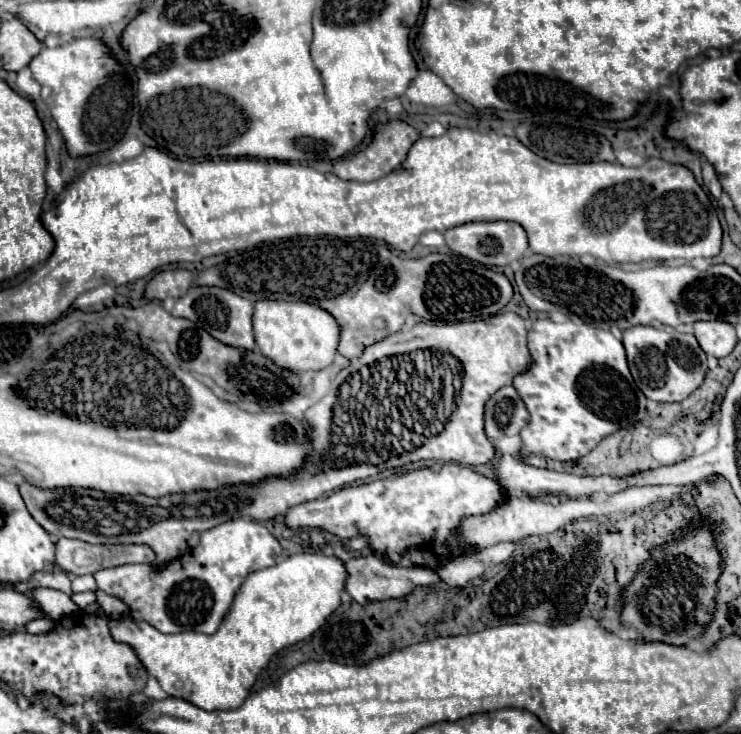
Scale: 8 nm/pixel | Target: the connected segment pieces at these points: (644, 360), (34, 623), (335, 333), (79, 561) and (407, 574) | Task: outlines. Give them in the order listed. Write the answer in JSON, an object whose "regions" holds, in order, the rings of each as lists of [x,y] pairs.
{"regions":[[[[634,326],[624,330],[622,344],[626,348],[632,378],[648,400],[656,402],[684,400],[702,384],[704,374],[708,370],[706,354],[702,352],[692,334],[666,332],[652,326]]],[[[43,617],[32,620],[26,625],[26,631],[31,634],[40,634],[51,631],[55,626],[55,622],[49,618]]],[[[260,300],[254,304],[254,336],[260,352],[276,366],[294,374],[308,370],[324,370],[334,362],[340,328],[326,310],[288,300]]],[[[60,538],[56,542],[56,564],[70,574],[94,574],[102,568],[114,568],[122,564],[152,564],[156,554],[148,546],[140,544],[116,544],[116,546],[92,546],[82,540]]],[[[370,554],[370,556],[362,556],[362,558],[352,558],[344,564],[346,568],[346,594],[350,594],[358,604],[366,604],[366,602],[374,602],[374,600],[388,600],[388,598],[402,598],[408,592],[412,592],[416,586],[432,586],[436,582],[440,582],[438,574],[430,568],[416,568],[416,566],[396,566],[386,562],[382,556],[378,554]]]]}

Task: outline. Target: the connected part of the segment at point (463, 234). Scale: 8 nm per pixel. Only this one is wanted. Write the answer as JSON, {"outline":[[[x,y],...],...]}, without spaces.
{"outline":[[[504,220],[460,224],[460,226],[446,230],[444,238],[446,238],[446,244],[454,252],[458,252],[470,260],[476,260],[480,264],[486,264],[486,266],[506,266],[514,260],[520,260],[524,256],[524,252],[528,250],[528,238],[526,238],[524,228],[516,222],[504,222]]]}

